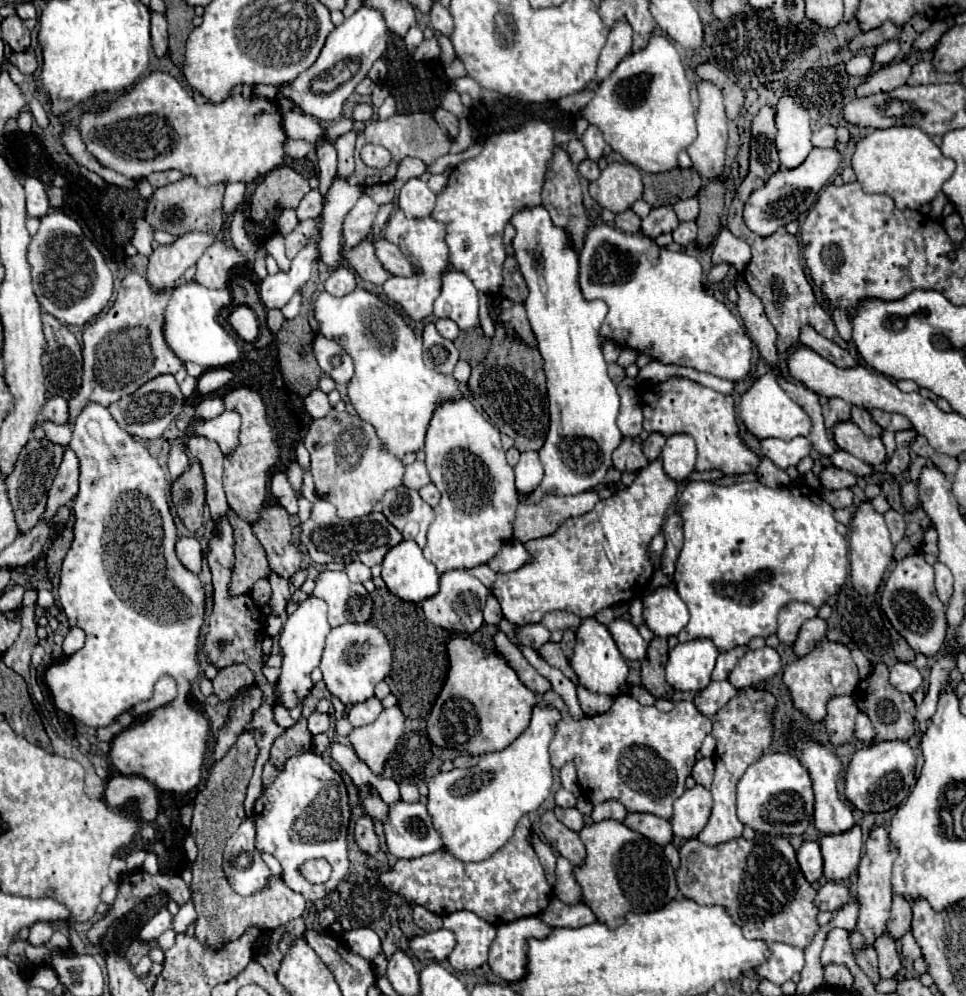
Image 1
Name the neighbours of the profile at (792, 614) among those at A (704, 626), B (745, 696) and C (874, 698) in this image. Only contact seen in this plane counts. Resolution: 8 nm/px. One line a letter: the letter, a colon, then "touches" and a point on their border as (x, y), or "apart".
A: touches (788, 603)
B: apart
C: apart

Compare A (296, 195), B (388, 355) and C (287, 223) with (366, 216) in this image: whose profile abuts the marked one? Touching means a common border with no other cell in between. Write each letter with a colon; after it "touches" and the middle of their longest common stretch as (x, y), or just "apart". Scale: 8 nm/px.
A: apart
B: apart
C: apart

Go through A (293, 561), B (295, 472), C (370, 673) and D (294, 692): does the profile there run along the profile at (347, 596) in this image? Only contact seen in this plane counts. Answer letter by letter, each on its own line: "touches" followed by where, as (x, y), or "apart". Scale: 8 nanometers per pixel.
A: apart
B: apart
C: touches (351, 623)
D: touches (326, 607)

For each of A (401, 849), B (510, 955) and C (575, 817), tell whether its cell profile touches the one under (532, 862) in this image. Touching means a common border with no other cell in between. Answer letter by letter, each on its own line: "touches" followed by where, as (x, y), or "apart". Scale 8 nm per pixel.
A: touches (420, 855)
B: touches (517, 919)
C: apart

